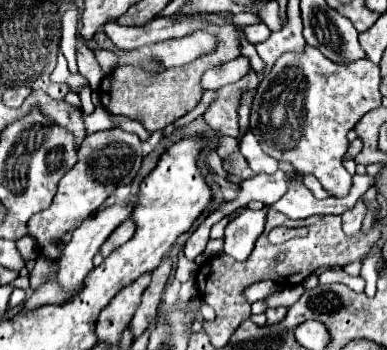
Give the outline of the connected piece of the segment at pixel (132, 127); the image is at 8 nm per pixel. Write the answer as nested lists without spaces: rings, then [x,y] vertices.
[[[108,112],[108,116],[110,116],[110,120],[112,120],[118,128],[122,128],[122,130],[126,130],[126,132],[138,134],[140,140],[146,140],[146,138],[150,136],[150,132],[144,130],[144,126],[142,126],[140,122],[136,122],[136,120],[130,120],[130,118],[124,118],[124,116],[114,116],[114,114],[110,114],[110,112]]]

